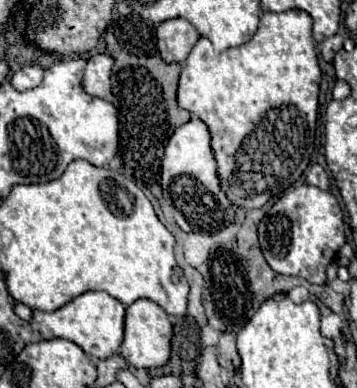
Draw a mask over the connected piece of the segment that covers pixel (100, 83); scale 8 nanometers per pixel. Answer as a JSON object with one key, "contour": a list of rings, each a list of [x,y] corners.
{"contour":[[[107,53],[93,55],[87,61],[85,75],[83,75],[85,93],[99,99],[111,99],[111,81],[109,81],[111,65],[113,65],[113,59]]]}

